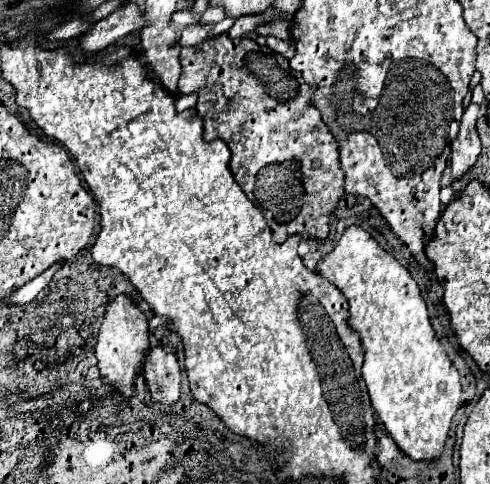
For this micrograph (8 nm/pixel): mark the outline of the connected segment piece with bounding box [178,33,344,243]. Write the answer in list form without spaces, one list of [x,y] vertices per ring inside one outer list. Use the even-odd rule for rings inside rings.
[[[226,33],[208,39],[196,47],[186,47],[180,53],[182,63],[182,75],[178,83],[180,95],[198,95],[196,101],[196,115],[204,121],[204,139],[214,141],[222,139],[230,149],[230,171],[234,173],[236,183],[242,187],[246,197],[262,211],[268,213],[272,221],[268,221],[268,227],[274,233],[274,239],[284,243],[290,235],[302,235],[316,241],[326,241],[330,233],[330,215],[338,207],[338,201],[344,195],[344,171],[340,171],[340,159],[338,159],[338,143],[334,135],[328,131],[326,123],[320,119],[320,111],[316,111],[312,105],[308,105],[310,95],[314,93],[314,87],[304,83],[302,75],[292,71],[288,61],[274,53],[268,47],[260,47],[256,41],[240,37],[230,39]],[[272,163],[294,163],[294,171],[286,171],[286,175],[292,175],[286,179],[284,185],[278,185],[278,195],[268,193],[256,193],[256,177],[260,169]]]

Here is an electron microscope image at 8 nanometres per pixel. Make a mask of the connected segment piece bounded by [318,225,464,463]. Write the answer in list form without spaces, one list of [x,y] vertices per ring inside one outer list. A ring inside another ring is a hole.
[[[356,225],[348,227],[342,233],[336,247],[318,265],[318,273],[326,277],[332,285],[336,285],[350,303],[348,323],[362,337],[362,345],[366,351],[362,377],[366,381],[380,423],[386,427],[388,435],[408,457],[412,457],[414,461],[428,461],[428,463],[436,461],[444,451],[452,417],[456,415],[456,411],[462,407],[464,401],[462,401],[458,371],[448,359],[444,347],[440,345],[432,329],[426,303],[420,297],[420,289],[416,281],[410,277],[406,267],[402,267],[364,229]]]

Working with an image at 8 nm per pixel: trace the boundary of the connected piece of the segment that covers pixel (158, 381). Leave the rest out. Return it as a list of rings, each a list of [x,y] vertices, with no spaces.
[[[162,345],[150,347],[144,363],[144,379],[148,383],[154,403],[160,403],[164,409],[178,403],[182,377],[178,361],[174,353],[170,353],[170,349]]]

